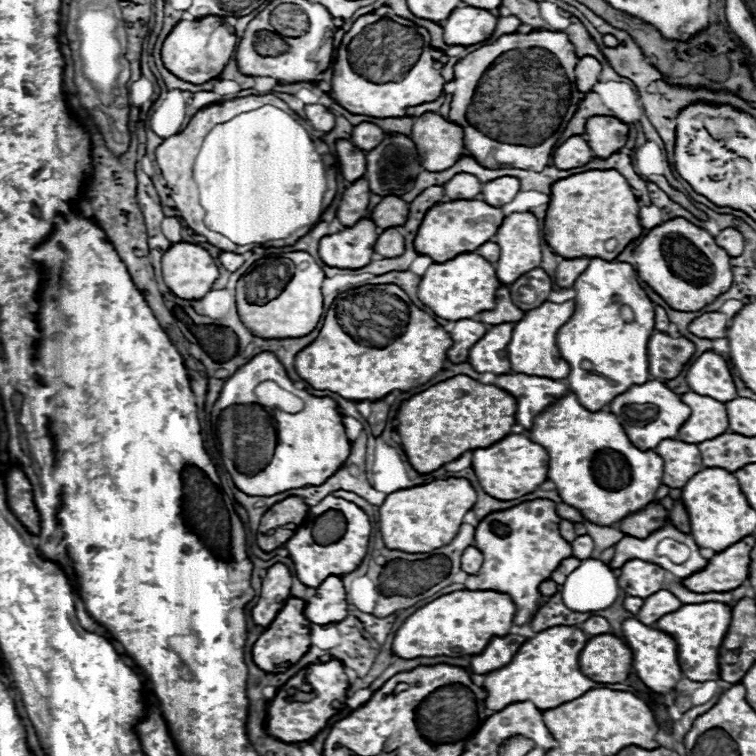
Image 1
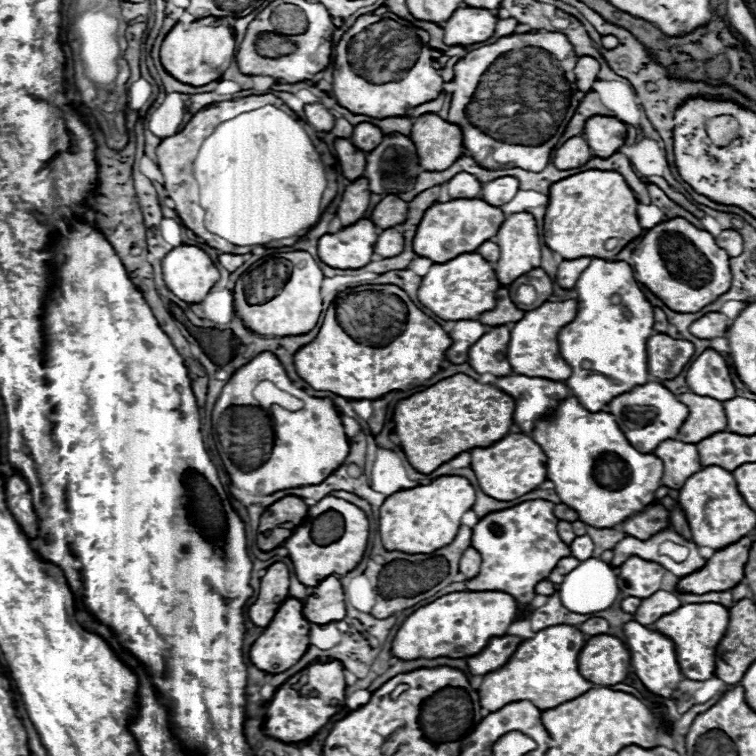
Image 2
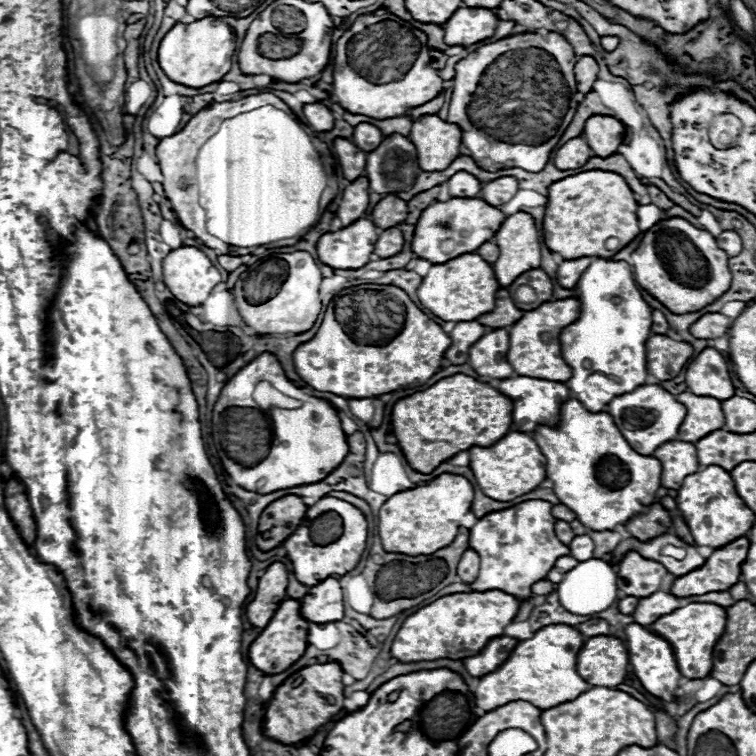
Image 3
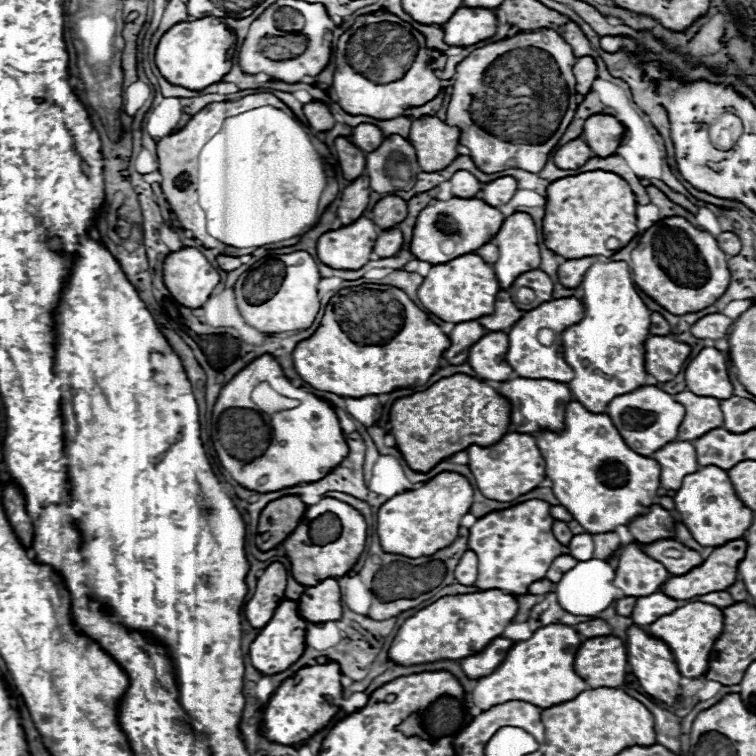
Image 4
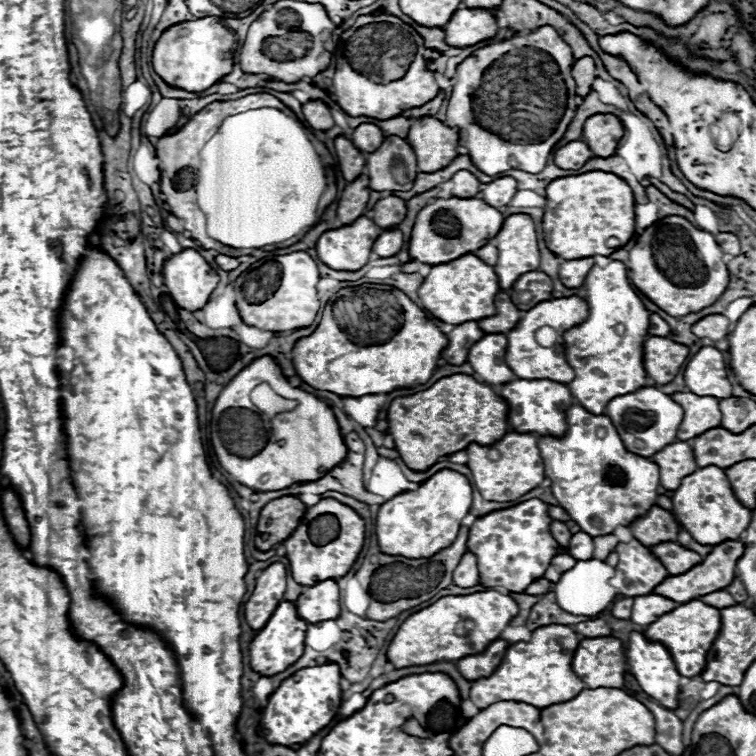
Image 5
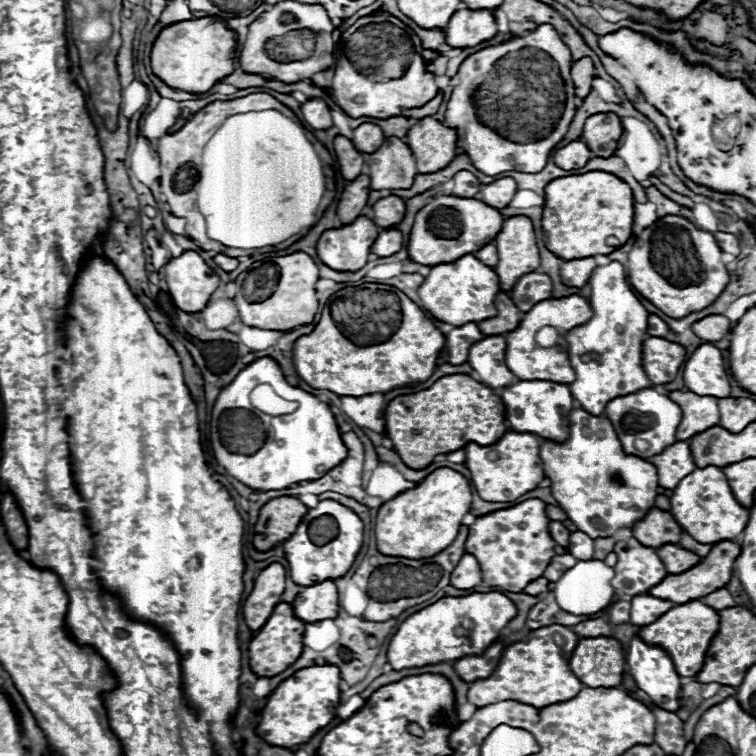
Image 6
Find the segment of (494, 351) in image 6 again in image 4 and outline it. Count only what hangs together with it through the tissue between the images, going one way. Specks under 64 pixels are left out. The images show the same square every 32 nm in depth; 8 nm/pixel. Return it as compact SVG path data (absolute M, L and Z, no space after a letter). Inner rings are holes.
M504 330L484 334L468 352L468 364L484 380L504 382L516 378L514 370L506 362L508 334Z

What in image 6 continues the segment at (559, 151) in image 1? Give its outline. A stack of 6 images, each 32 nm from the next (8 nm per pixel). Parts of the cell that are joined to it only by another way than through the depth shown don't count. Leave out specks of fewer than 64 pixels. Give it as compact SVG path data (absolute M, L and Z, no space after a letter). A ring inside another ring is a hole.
M574 140L554 152L554 164L560 166L562 170L578 170L592 158L594 158L592 150L582 140Z

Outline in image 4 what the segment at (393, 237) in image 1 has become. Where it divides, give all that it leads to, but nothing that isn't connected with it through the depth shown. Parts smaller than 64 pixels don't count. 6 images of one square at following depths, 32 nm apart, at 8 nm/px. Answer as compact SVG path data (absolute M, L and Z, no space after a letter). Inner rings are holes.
M392 228L392 230L384 230L376 244L374 244L374 252L380 256L380 258L390 258L394 254L400 252L404 240L402 240L402 232L398 228Z

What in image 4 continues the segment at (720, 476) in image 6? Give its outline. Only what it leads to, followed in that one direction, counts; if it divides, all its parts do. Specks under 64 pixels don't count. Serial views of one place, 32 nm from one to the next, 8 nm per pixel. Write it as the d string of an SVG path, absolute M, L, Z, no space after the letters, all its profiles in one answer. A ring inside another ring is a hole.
M704 466L698 472L688 474L682 480L682 486L676 490L674 504L678 518L686 524L692 538L696 538L700 546L716 548L730 540L738 540L744 536L744 532L754 520L754 512L744 506L744 502L736 496L728 472L718 466Z

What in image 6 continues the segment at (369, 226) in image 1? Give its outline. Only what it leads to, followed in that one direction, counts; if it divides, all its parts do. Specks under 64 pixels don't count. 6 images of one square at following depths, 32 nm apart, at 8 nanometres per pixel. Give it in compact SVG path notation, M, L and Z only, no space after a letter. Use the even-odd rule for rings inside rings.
M366 216L356 218L356 222L348 226L326 230L316 244L318 258L332 270L356 272L368 262L370 248L380 230L382 228Z

